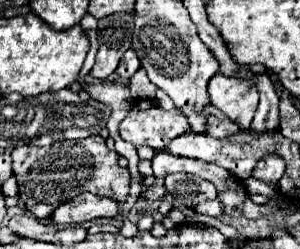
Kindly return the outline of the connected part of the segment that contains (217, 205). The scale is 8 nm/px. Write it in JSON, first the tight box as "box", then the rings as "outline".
{"box":[195,199,223,217],"outline":[[[213,199],[213,201],[203,201],[195,207],[197,213],[205,213],[205,215],[211,215],[211,217],[221,217],[223,215],[223,203],[219,199]]]}

